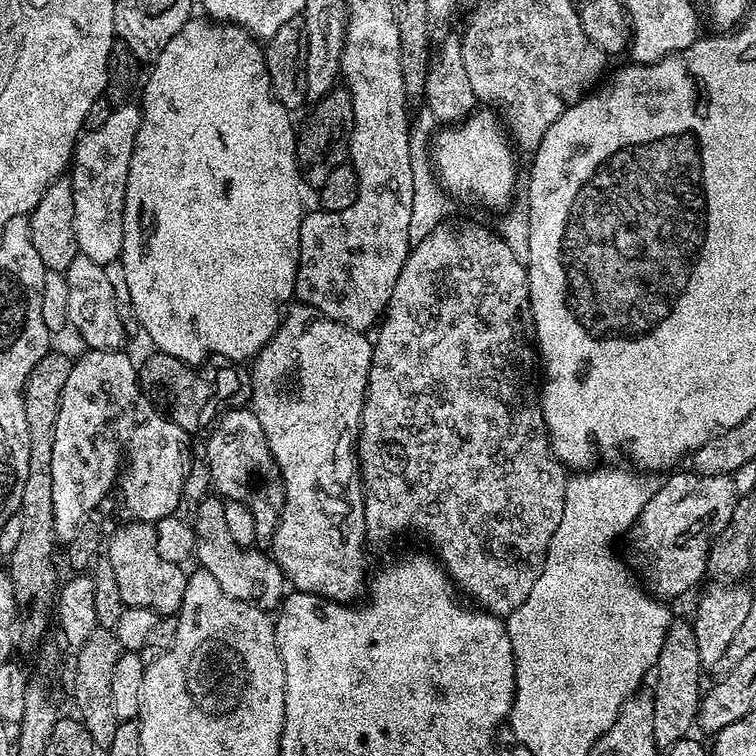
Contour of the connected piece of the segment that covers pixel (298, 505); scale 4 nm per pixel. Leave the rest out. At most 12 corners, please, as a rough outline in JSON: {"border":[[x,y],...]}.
{"border":[[296,302],[250,364],[295,591],[366,592],[373,341]]}

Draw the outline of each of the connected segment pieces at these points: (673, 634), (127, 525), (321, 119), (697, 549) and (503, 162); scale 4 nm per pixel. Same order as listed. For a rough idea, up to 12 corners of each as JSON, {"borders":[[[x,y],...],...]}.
{"borders":[[[673,621],[656,660],[654,740],[695,727],[700,674],[693,623]],[[124,522],[108,540],[125,608],[172,618],[188,576],[158,554],[156,529]],[[336,86],[299,125],[296,162],[318,190],[349,159],[354,102]],[[731,476],[663,477],[630,533],[657,598],[705,578]],[[477,110],[431,137],[441,189],[513,203],[501,117]]]}

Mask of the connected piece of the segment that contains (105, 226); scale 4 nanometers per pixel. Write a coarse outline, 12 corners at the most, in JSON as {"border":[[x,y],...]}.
{"border":[[115,105],[70,161],[80,255],[119,261],[140,106]]}

